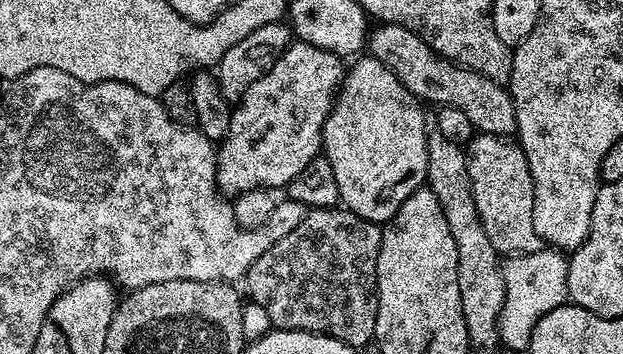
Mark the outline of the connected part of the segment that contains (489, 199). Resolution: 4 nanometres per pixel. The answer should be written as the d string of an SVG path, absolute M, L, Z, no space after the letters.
M491 137L489 143L491 149L470 150L467 159L467 174L473 187L473 199L477 203L477 215L481 215L489 243L493 243L501 255L532 253L544 248L545 242L537 235L537 227L533 227L533 179L522 149L514 140L502 137Z

